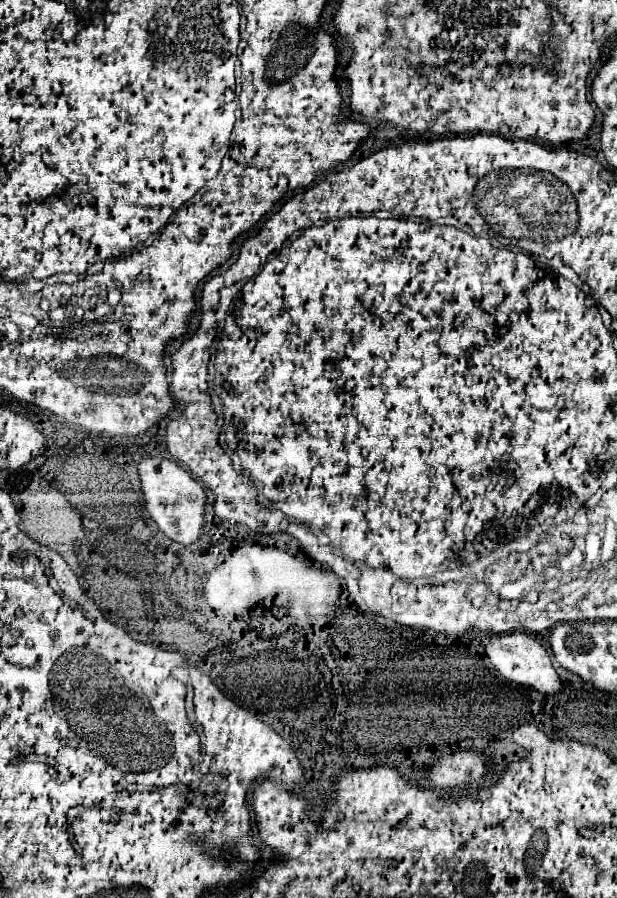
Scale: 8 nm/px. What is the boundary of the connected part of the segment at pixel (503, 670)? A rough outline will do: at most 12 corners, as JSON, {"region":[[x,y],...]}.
{"region":[[523,631],[491,637],[485,653],[507,681],[563,691],[547,649]]}

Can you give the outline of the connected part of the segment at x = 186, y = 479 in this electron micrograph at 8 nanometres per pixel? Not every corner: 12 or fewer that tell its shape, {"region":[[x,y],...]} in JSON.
{"region":[[171,459],[137,465],[147,511],[173,541],[201,535],[205,493]]}

